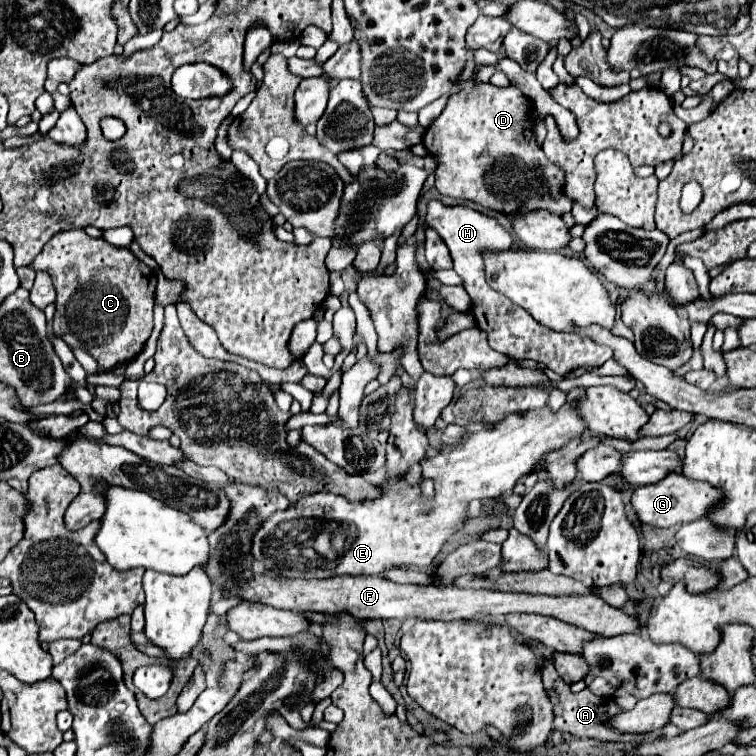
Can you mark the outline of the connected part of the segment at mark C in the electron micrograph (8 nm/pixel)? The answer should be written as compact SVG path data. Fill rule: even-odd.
M66 230L52 236L30 266L34 272L48 272L56 288L54 336L90 352L100 372L126 364L142 352L152 334L156 276L130 250L90 238L84 230Z

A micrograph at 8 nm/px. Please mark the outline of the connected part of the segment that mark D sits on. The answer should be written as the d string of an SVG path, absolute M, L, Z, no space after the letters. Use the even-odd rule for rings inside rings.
M468 80L462 82L462 86L464 86L462 92L454 94L448 100L444 112L434 120L434 124L426 130L422 138L430 154L436 156L440 162L434 174L436 190L442 196L450 196L454 200L470 200L506 216L532 210L548 210L558 216L570 212L574 202L562 192L564 172L562 168L546 160L542 148L536 142L534 122L530 118L532 114L530 98L526 98L524 92L512 84L508 87L492 86L492 84L474 86L474 80Z

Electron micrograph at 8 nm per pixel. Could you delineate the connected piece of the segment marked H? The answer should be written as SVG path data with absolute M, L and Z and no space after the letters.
M432 200L428 204L428 214L426 222L430 228L434 228L446 246L450 248L452 260L454 260L454 270L462 278L462 286L472 298L472 312L476 318L478 328L482 328L488 334L490 348L496 352L508 356L508 360L536 360L554 370L556 374L566 374L570 370L576 370L580 366L592 364L592 366L602 366L606 360L612 358L610 348L602 344L594 344L590 338L578 336L578 334L562 334L562 332L552 332L544 328L542 324L534 322L530 314L522 308L518 308L514 302L510 302L506 296L498 294L496 290L490 288L486 278L484 278L484 252L500 252L500 250L510 250L514 248L514 238L506 228L502 228L494 218L480 214L468 206L454 206L448 208L438 200Z

